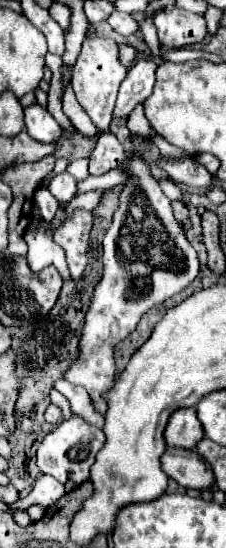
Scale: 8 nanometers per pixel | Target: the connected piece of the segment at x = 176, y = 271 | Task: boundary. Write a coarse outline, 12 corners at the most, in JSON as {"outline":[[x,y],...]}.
{"outline":[[129,134],[103,276],[67,382],[99,414],[113,348],[191,286],[197,252]]}

